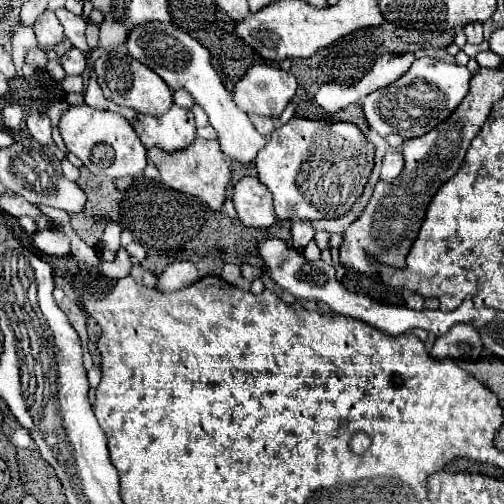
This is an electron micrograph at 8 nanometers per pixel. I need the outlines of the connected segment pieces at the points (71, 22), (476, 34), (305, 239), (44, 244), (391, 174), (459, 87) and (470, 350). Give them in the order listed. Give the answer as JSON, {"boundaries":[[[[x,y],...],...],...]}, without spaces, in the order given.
{"boundaries":[[[[56,8],[54,14],[56,14],[56,18],[60,20],[60,24],[64,26],[64,34],[66,34],[66,38],[72,42],[72,46],[80,48],[80,50],[88,56],[88,54],[90,54],[90,46],[86,44],[86,38],[84,38],[84,28],[86,28],[86,24],[82,22],[82,18],[78,18],[76,14],[72,14],[72,12],[66,10],[66,8]]],[[[470,22],[464,26],[464,34],[470,44],[482,44],[482,24],[480,22]]],[[[294,220],[292,222],[292,246],[294,248],[304,248],[314,236],[314,228],[310,222],[304,220]]],[[[56,228],[34,232],[32,244],[38,250],[42,250],[44,254],[50,254],[50,256],[68,256],[70,254],[68,236],[64,232],[60,232],[60,230],[56,230]]],[[[388,152],[382,160],[382,170],[380,170],[380,180],[382,182],[392,182],[400,170],[404,166],[404,160],[402,160],[402,154],[400,152]]],[[[416,58],[402,78],[362,100],[368,126],[380,136],[388,136],[392,132],[400,134],[404,140],[422,136],[448,118],[448,114],[462,102],[462,98],[468,94],[470,76],[472,74],[466,66],[448,64],[436,58]]],[[[456,324],[444,336],[438,336],[436,342],[428,348],[428,354],[434,358],[462,358],[476,360],[484,352],[478,332],[468,324]]]]}

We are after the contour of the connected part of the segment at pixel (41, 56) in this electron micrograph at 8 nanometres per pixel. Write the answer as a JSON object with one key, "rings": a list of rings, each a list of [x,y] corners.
{"rings":[[[38,46],[30,48],[30,50],[26,52],[26,64],[32,64],[34,68],[40,68],[40,70],[44,70],[44,68],[46,68],[46,64],[48,64],[44,50],[42,50],[42,48],[38,48]]]}

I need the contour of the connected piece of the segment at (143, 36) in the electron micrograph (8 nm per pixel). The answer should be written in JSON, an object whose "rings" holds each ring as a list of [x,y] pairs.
{"rings":[[[154,20],[154,22],[134,26],[128,32],[126,48],[132,58],[136,58],[138,62],[142,62],[150,70],[154,70],[172,90],[184,88],[186,92],[190,92],[194,102],[204,108],[210,124],[216,128],[220,146],[222,146],[222,152],[226,158],[232,158],[238,162],[252,162],[256,158],[258,150],[266,144],[266,140],[264,140],[264,136],[260,136],[254,130],[248,114],[240,112],[234,106],[230,92],[222,86],[218,72],[210,64],[210,52],[200,42],[196,42],[190,34],[182,32],[180,28],[176,28],[172,24]]]}

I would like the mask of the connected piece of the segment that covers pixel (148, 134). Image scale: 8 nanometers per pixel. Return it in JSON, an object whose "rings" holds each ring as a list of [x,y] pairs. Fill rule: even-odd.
{"rings":[[[172,104],[164,116],[146,116],[140,114],[140,120],[134,124],[134,130],[144,144],[144,148],[160,146],[162,150],[174,152],[182,150],[196,138],[194,114],[192,110]]]}

